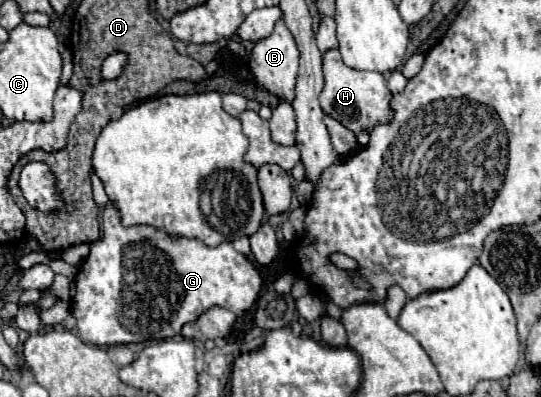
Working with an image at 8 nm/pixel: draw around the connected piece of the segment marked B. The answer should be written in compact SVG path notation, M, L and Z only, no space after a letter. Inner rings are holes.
M281 19L281 21L277 21L277 25L269 37L263 37L261 41L255 43L255 47L251 51L251 59L249 59L249 69L261 87L265 87L269 93L283 97L285 101L291 103L295 97L297 63L299 63L299 51L297 51L295 39L293 39L291 31L287 29L285 21Z

